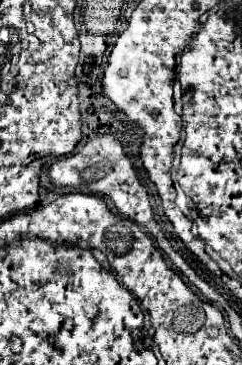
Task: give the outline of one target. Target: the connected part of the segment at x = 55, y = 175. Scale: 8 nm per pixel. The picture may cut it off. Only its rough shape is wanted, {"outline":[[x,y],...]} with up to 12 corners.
{"outline":[[114,135],[54,161],[48,179],[154,227],[148,193]]}

